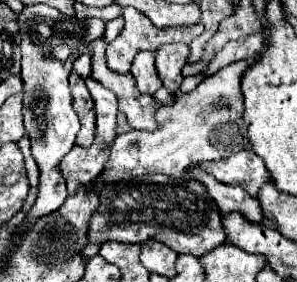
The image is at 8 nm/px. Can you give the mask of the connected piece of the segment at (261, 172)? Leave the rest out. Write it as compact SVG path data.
M249 149L239 151L223 161L201 163L201 171L215 175L225 185L243 187L251 197L257 197L259 189L271 181L263 159L259 159L259 155Z

